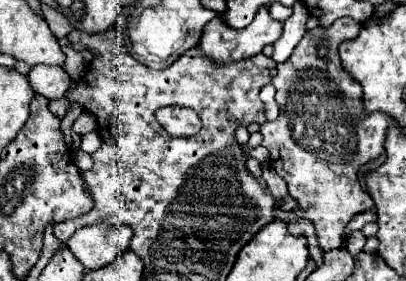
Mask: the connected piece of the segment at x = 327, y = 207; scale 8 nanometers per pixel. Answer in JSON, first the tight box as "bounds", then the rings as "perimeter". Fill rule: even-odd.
{"bounds":[262,17,390,251],"perimeter":[[[342,17],[336,19],[330,27],[314,27],[306,31],[302,41],[296,45],[294,53],[278,65],[278,75],[272,79],[276,87],[276,103],[280,107],[280,115],[276,121],[262,123],[262,145],[270,151],[270,163],[274,171],[286,181],[288,193],[298,201],[294,213],[314,223],[318,243],[324,251],[341,248],[347,237],[344,234],[344,225],[362,211],[370,211],[374,207],[372,197],[360,187],[358,171],[364,163],[376,159],[384,151],[384,135],[390,125],[386,113],[376,111],[366,115],[362,103],[362,87],[356,79],[350,77],[340,65],[338,57],[338,43],[344,39],[352,39],[358,35],[360,25],[354,19]],[[326,47],[326,57],[318,57],[318,49]]]}

